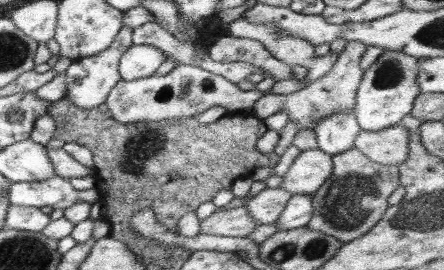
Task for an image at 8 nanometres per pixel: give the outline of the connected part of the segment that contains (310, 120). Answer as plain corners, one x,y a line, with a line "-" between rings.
358,40
347,42
346,47
337,56
338,59
327,74
293,93
263,95
252,108
254,116
259,120
265,120
284,110
289,120
295,121
297,132
299,132
299,130
313,130
320,120
335,116
337,111
353,111
356,105
356,92
364,75
360,60
366,47
366,44

